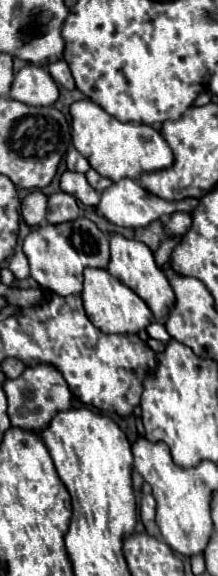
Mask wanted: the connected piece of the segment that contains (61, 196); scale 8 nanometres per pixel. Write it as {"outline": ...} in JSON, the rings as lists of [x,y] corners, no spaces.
{"outline":[[[53,193],[49,197],[49,207],[47,207],[47,221],[53,223],[65,223],[65,221],[75,221],[79,217],[79,207],[77,201],[69,193]]]}

